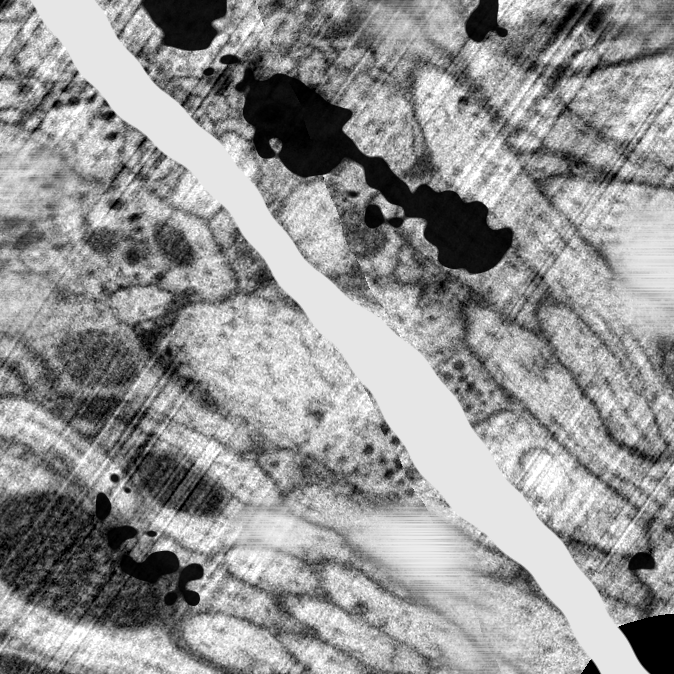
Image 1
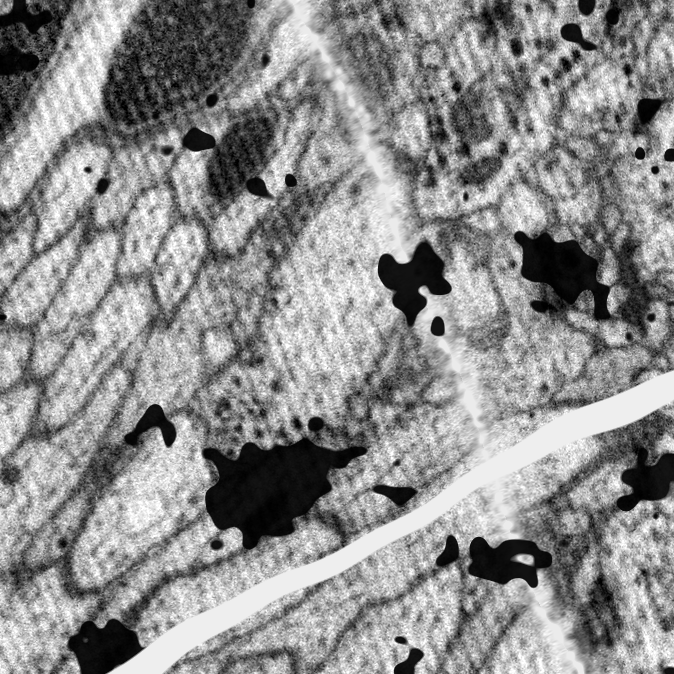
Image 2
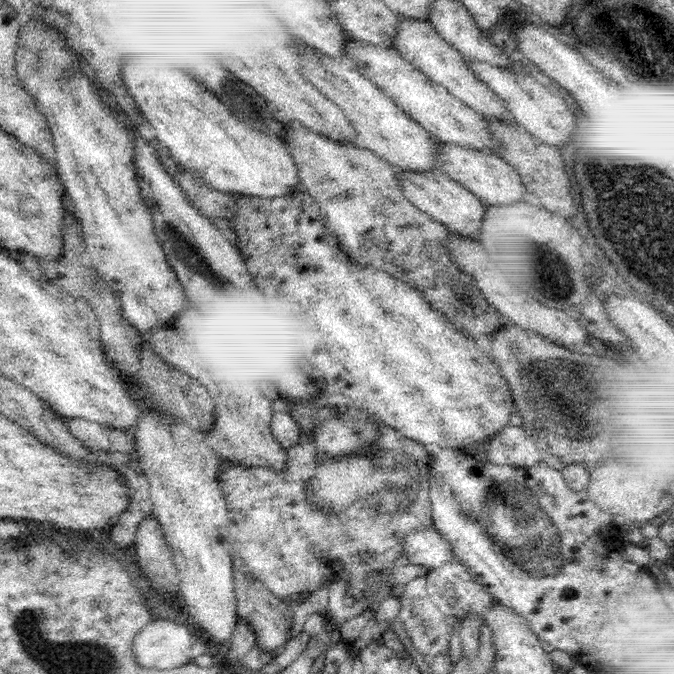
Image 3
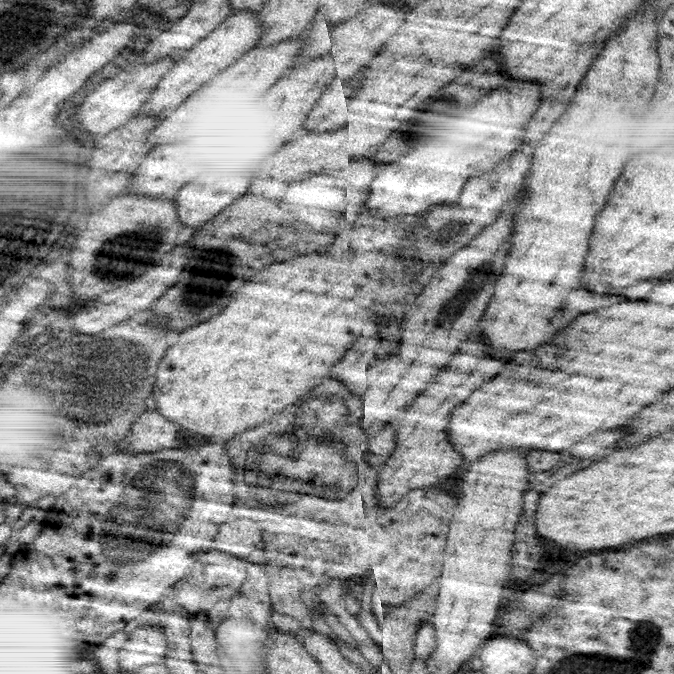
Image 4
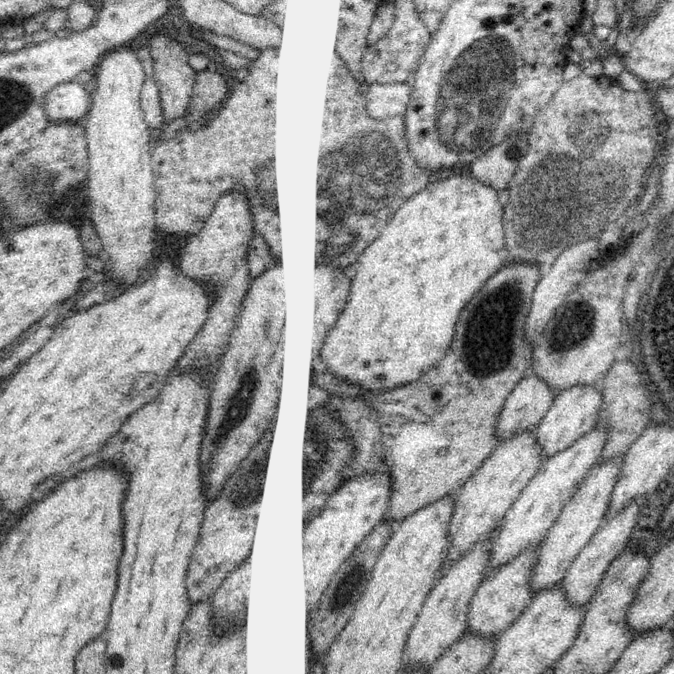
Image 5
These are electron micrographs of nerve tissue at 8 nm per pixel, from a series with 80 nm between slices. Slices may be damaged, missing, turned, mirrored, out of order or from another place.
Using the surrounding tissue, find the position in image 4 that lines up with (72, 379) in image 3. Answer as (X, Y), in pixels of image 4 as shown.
(603, 396)

